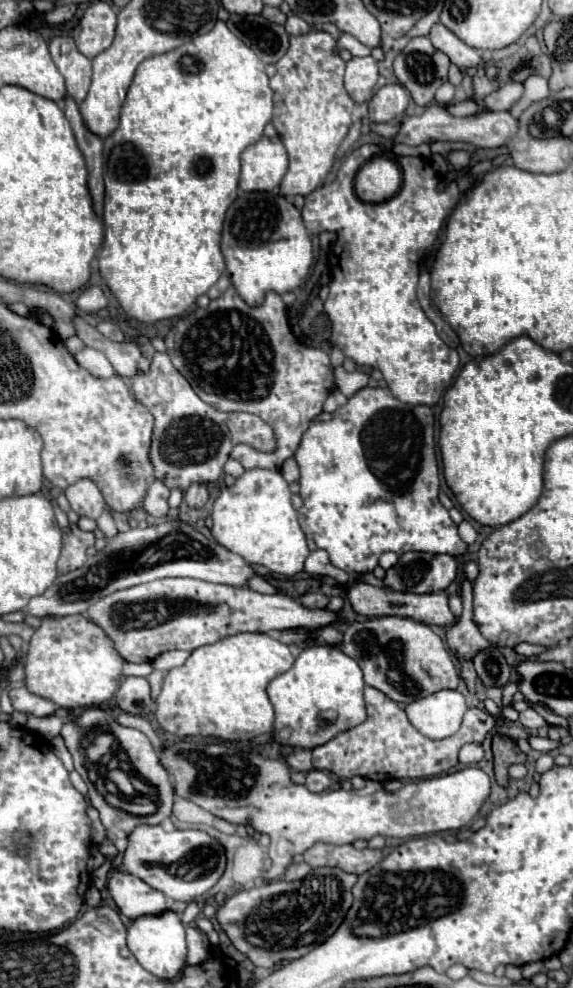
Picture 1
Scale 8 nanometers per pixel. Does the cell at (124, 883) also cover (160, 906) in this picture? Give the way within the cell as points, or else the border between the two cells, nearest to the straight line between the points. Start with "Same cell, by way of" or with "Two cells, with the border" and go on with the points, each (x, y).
Same cell, by way of (147, 904)

